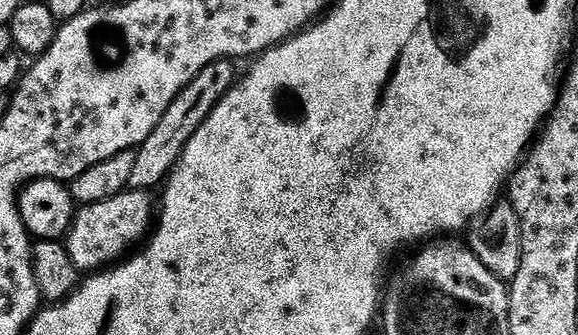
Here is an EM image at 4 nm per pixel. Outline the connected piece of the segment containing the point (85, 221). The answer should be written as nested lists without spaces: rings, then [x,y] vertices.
[[[140,189],[129,190],[111,194],[101,201],[92,202],[91,205],[82,205],[74,213],[64,237],[64,244],[70,264],[75,270],[101,270],[107,263],[117,260],[130,243],[142,235],[145,236],[152,221],[152,213],[151,217],[149,213],[150,201],[146,195],[148,193]]]

